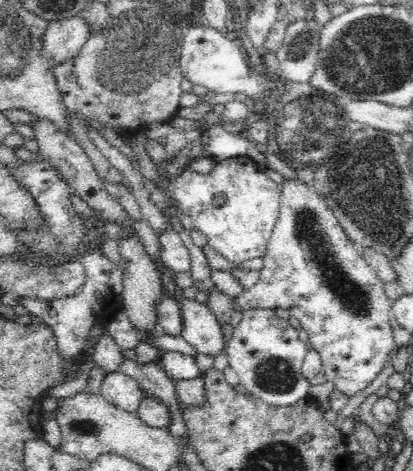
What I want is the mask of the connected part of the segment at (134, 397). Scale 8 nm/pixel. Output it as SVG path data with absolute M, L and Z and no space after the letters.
M112 373L104 378L100 387L102 397L110 405L135 413L142 401L140 384L132 377L122 373Z

